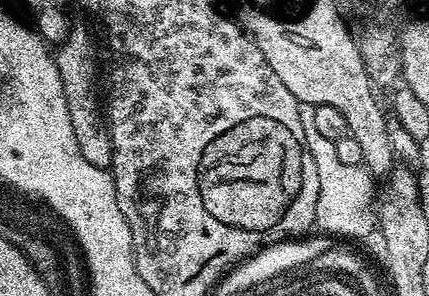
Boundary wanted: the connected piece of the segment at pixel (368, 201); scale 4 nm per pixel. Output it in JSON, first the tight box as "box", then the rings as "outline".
{"box":[300,105,377,238],"outline":[[[310,105],[300,106],[300,118],[302,119],[302,127],[306,131],[306,143],[310,147],[310,155],[314,155],[314,167],[318,167],[318,207],[316,208],[316,224],[315,228],[321,234],[331,235],[333,238],[339,237],[364,237],[368,232],[377,228],[376,206],[374,204],[374,193],[368,190],[368,180],[370,174],[364,165],[351,165],[350,163],[342,163],[342,159],[338,159],[338,151],[336,150],[336,142],[325,139],[323,135],[314,127],[314,108]]]}

